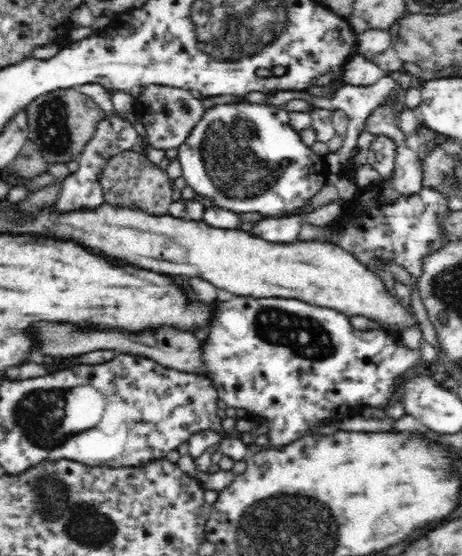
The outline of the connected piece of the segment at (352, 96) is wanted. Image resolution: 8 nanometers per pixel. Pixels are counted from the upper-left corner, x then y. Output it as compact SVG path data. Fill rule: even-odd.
M386 74L384 77L380 78L373 86L364 87L364 86L354 86L354 85L343 85L338 89L338 93L330 99L322 96L311 95L307 91L278 91L271 94L268 99L264 100L264 103L268 103L268 106L280 107L285 105L291 100L303 100L308 102L310 105L316 108L327 109L333 111L334 109L342 109L344 113L348 116L348 131L347 137L343 142L343 147L336 151L334 154L327 154L325 159L332 166L345 164L348 159L352 156L357 148L357 139L359 135L363 132L366 124L366 120L372 114L372 111L379 107L379 101L384 97L388 96L389 93L392 93L392 89L395 88L395 82Z

